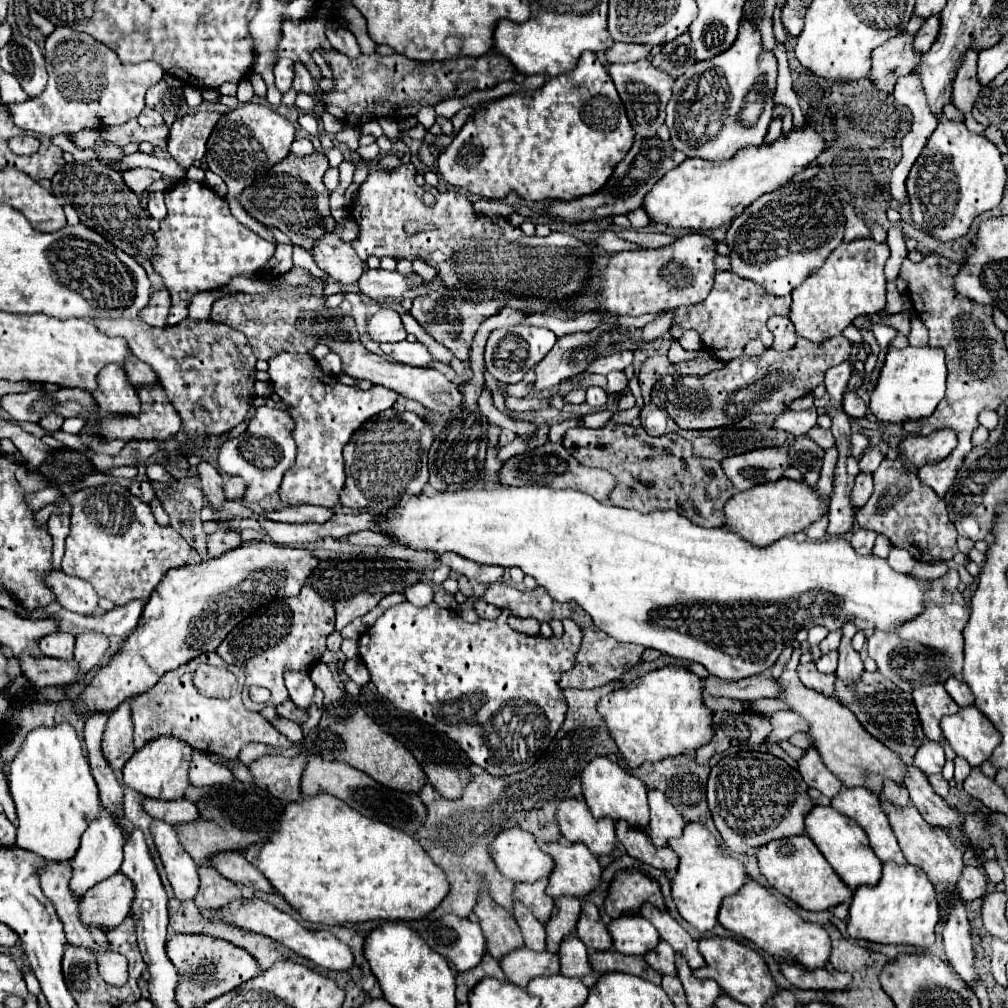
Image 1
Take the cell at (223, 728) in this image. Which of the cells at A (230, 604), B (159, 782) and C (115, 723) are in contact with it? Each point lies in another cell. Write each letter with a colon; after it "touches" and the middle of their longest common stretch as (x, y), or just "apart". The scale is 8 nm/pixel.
A: touches (170, 671)
B: touches (169, 735)
C: touches (132, 725)

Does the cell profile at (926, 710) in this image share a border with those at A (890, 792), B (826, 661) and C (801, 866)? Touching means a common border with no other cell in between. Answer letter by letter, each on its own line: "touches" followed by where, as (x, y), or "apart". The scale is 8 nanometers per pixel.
A: apart
B: apart
C: apart

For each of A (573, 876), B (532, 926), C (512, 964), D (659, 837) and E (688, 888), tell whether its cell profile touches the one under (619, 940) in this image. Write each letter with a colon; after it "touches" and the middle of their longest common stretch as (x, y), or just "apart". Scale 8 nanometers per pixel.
A: apart
B: apart
C: apart
D: apart
E: apart

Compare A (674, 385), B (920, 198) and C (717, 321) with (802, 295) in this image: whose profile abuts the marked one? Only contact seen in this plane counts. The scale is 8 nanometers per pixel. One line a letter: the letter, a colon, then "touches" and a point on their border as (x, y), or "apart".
A: touches (815, 342)
B: apart
C: touches (789, 306)

